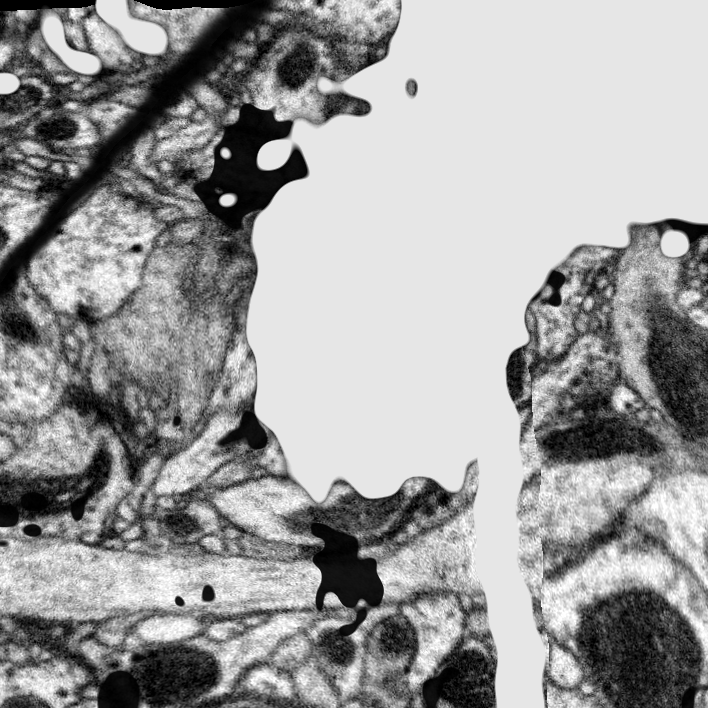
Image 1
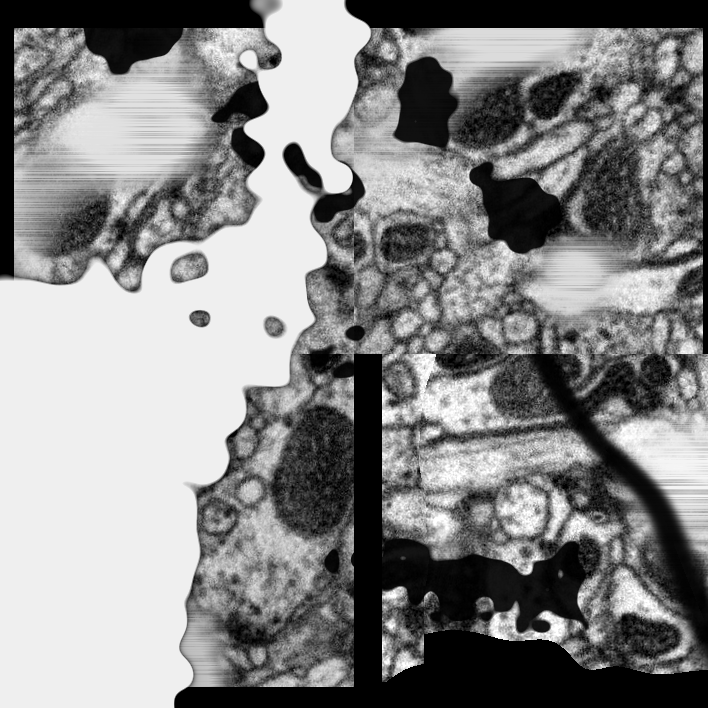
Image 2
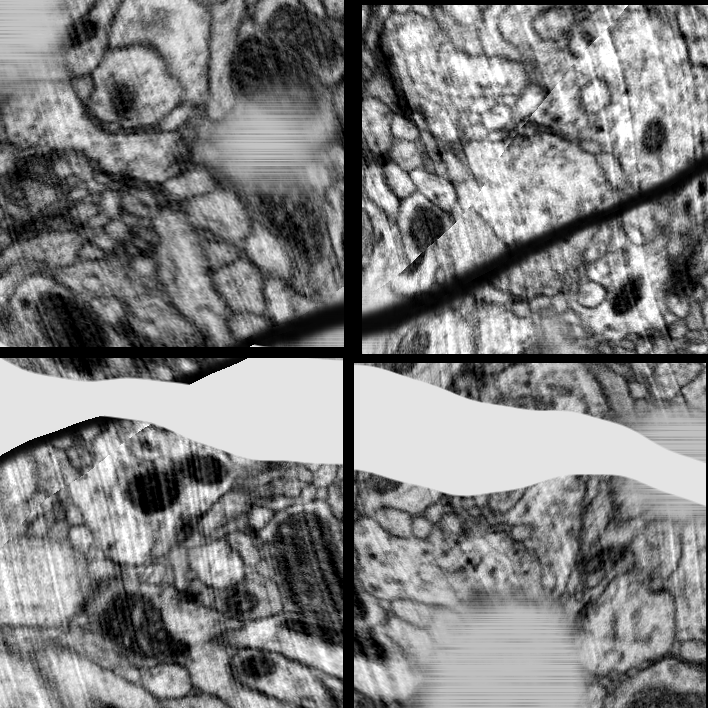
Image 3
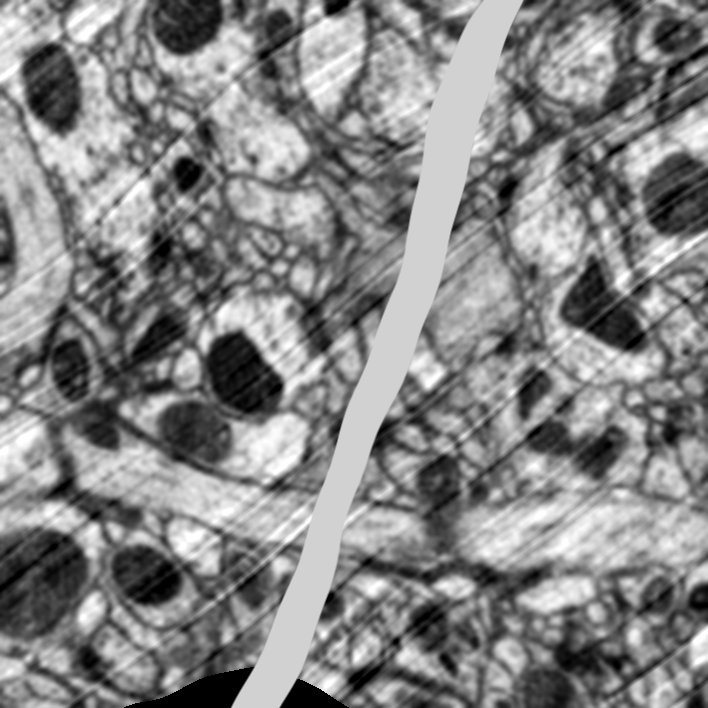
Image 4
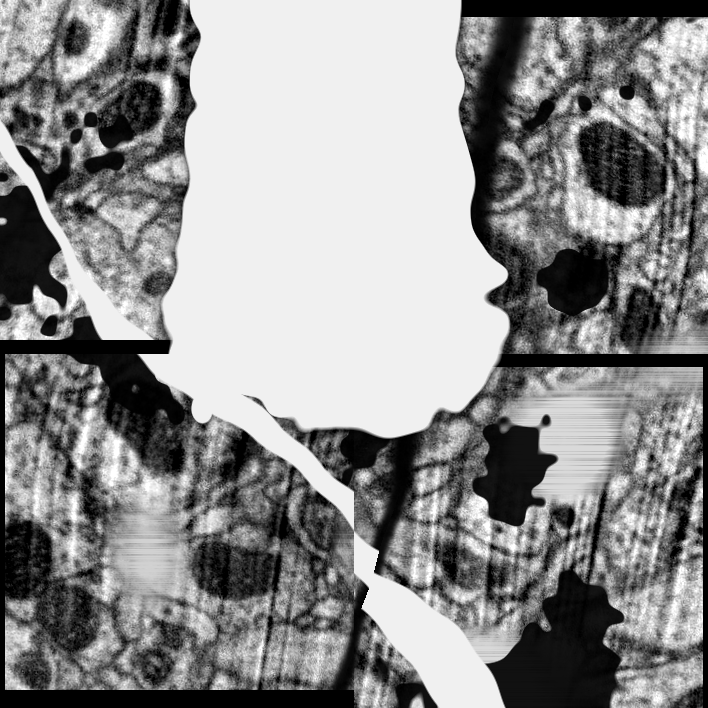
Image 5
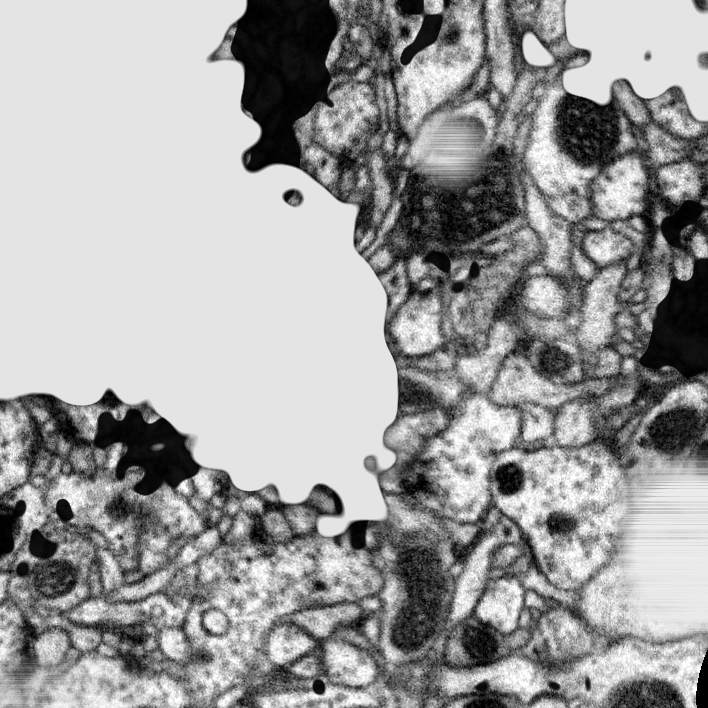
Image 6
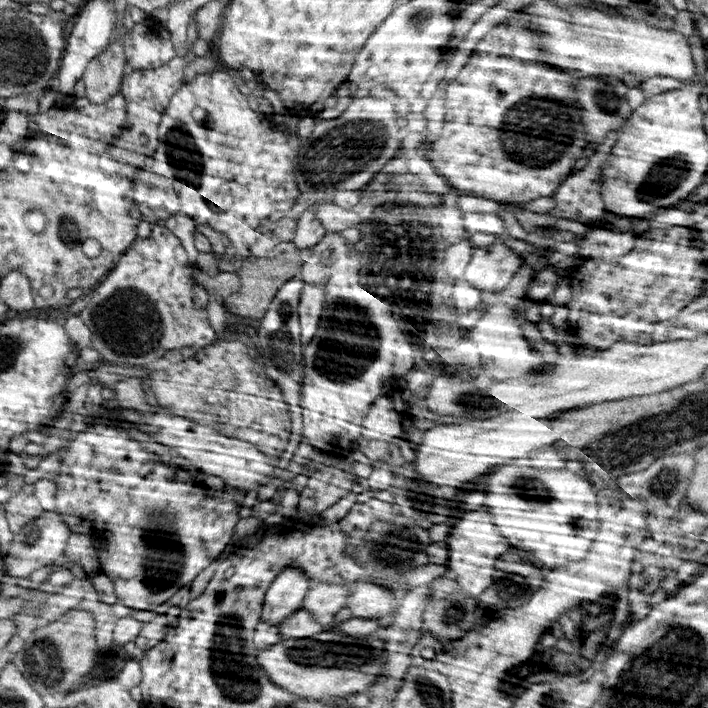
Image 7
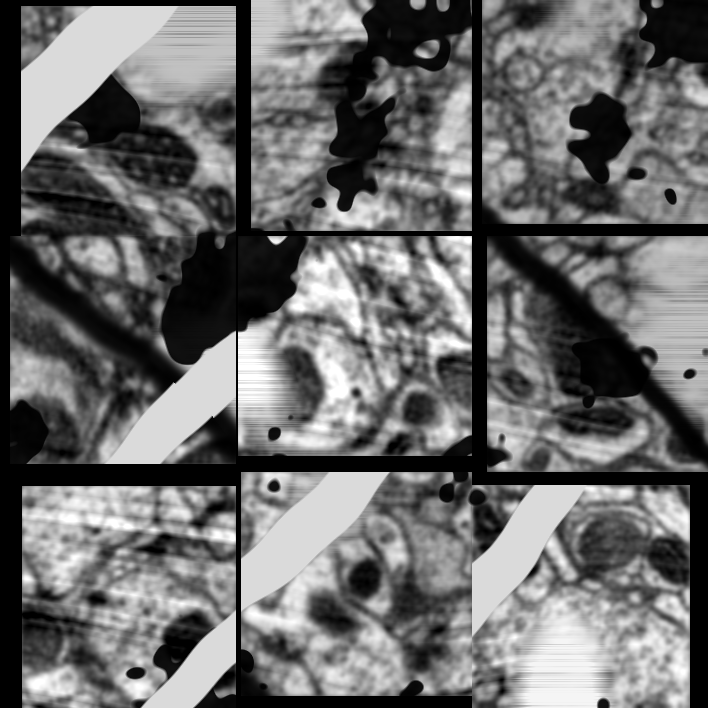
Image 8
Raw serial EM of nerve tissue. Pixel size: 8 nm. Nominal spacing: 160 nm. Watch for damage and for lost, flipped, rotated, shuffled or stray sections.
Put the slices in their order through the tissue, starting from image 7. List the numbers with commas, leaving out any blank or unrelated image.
7, 8, 3, 6, 5, 1, 4, 2

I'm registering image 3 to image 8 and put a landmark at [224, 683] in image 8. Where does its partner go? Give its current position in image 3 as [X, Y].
[477, 97]

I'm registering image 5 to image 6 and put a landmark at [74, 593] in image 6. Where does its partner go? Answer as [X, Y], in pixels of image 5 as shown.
[190, 669]

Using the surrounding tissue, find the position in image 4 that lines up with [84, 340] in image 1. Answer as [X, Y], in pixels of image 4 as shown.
[530, 304]

